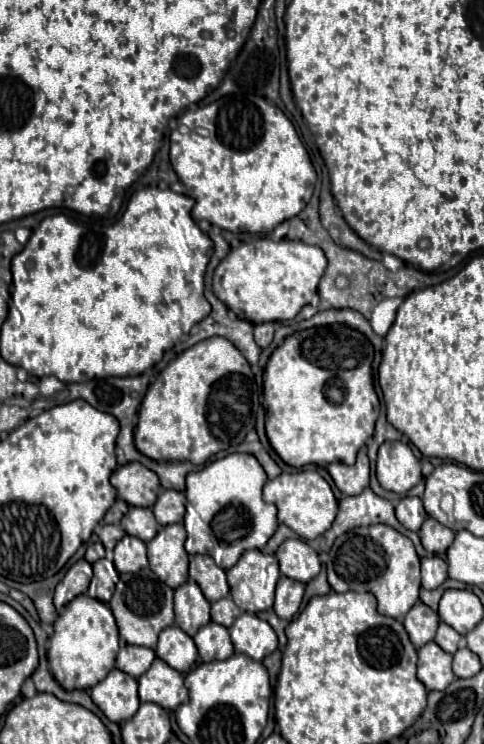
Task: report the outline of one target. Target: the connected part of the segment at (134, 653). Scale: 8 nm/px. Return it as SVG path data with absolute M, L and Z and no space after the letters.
M123 645L117 655L117 667L137 679L151 667L153 659L155 659L155 651L149 647Z

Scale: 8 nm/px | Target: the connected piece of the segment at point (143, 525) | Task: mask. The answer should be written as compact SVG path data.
M129 507L127 515L121 519L121 527L125 529L125 533L139 537L145 543L151 541L159 531L155 515L147 507Z

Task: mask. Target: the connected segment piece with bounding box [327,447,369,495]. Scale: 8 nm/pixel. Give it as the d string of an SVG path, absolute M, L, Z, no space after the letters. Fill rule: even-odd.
M365 447L357 453L355 465L331 463L327 469L329 469L329 475L333 477L335 485L345 495L361 493L369 485L369 459L367 459L367 449Z

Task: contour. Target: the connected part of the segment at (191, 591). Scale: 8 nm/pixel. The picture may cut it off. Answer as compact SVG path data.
M187 581L175 589L175 622L187 635L195 635L211 621L210 603L195 581Z

